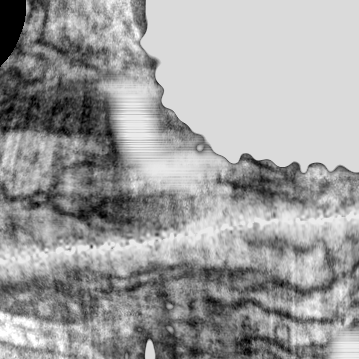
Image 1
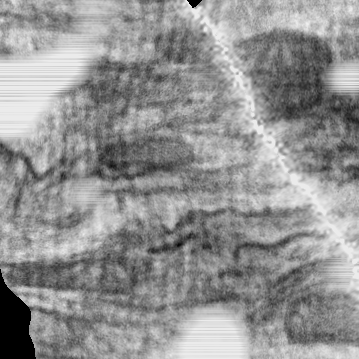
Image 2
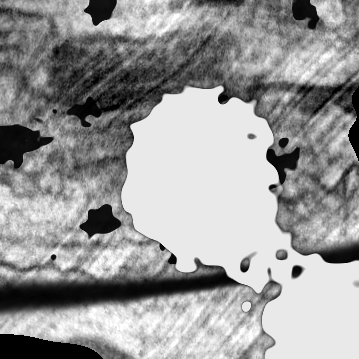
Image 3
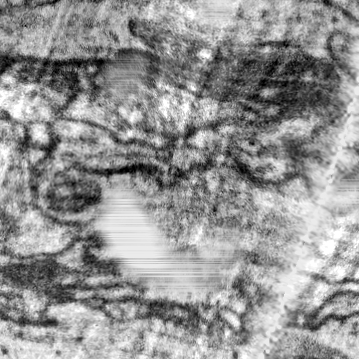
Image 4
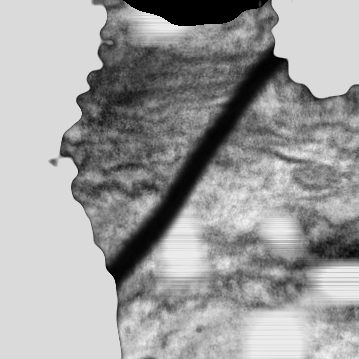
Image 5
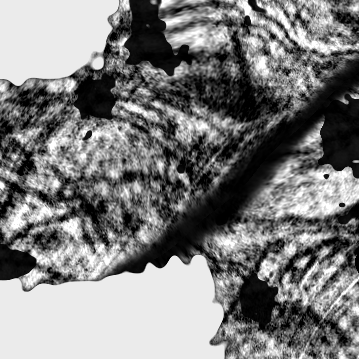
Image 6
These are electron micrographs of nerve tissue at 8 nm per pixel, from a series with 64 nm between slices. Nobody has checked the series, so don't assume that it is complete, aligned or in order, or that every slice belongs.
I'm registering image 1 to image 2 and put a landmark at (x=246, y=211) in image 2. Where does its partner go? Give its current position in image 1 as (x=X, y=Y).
(x=206, y=263)

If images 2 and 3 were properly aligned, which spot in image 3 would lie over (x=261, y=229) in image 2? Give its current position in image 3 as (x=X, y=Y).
(x=104, y=263)

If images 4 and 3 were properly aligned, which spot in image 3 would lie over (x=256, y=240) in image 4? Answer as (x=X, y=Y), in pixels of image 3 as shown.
(x=107, y=254)

